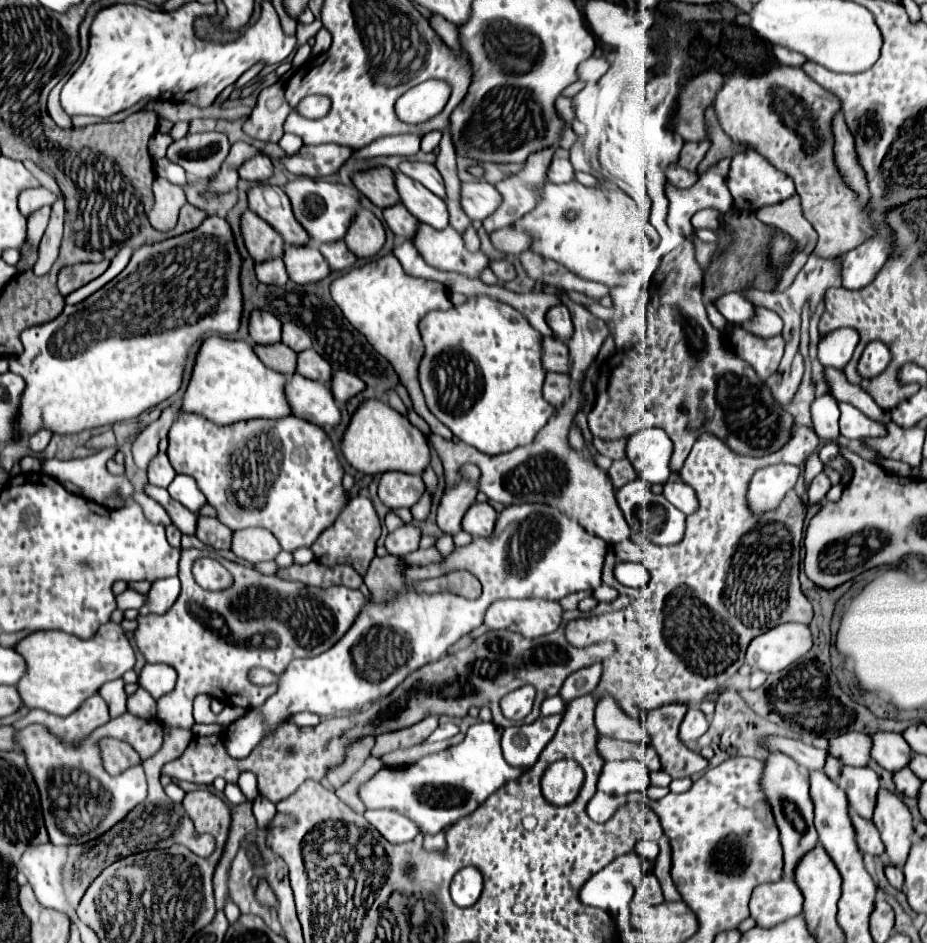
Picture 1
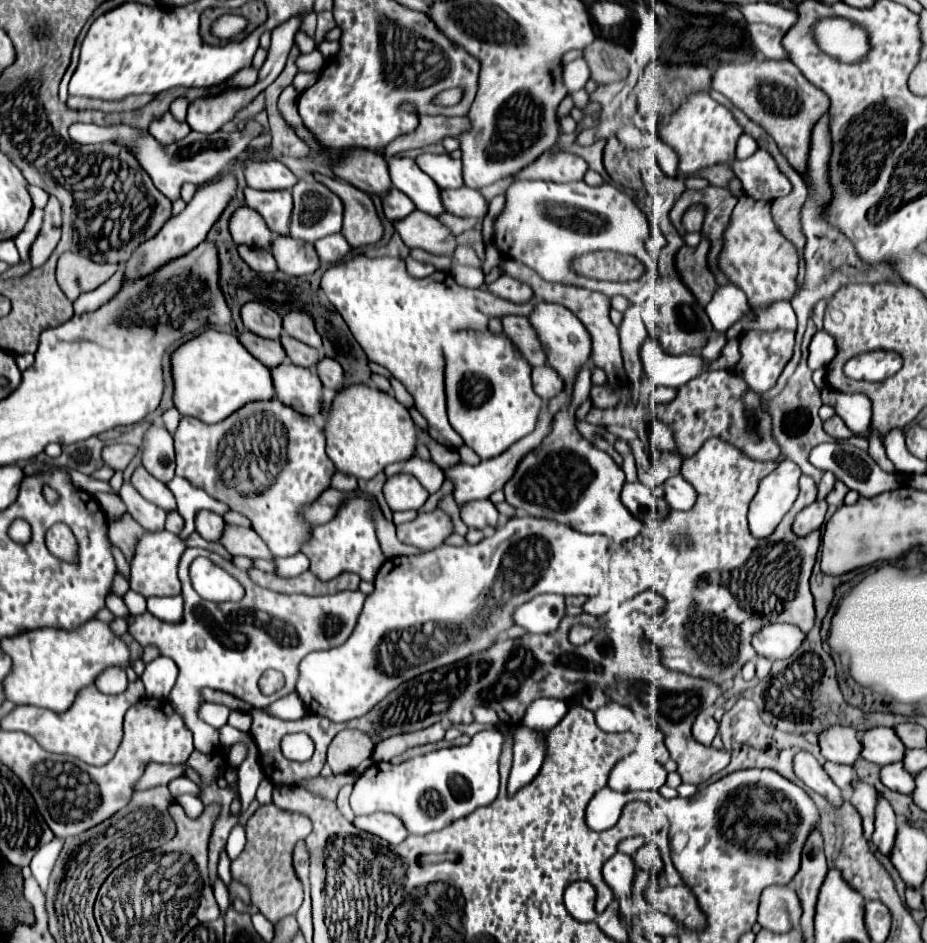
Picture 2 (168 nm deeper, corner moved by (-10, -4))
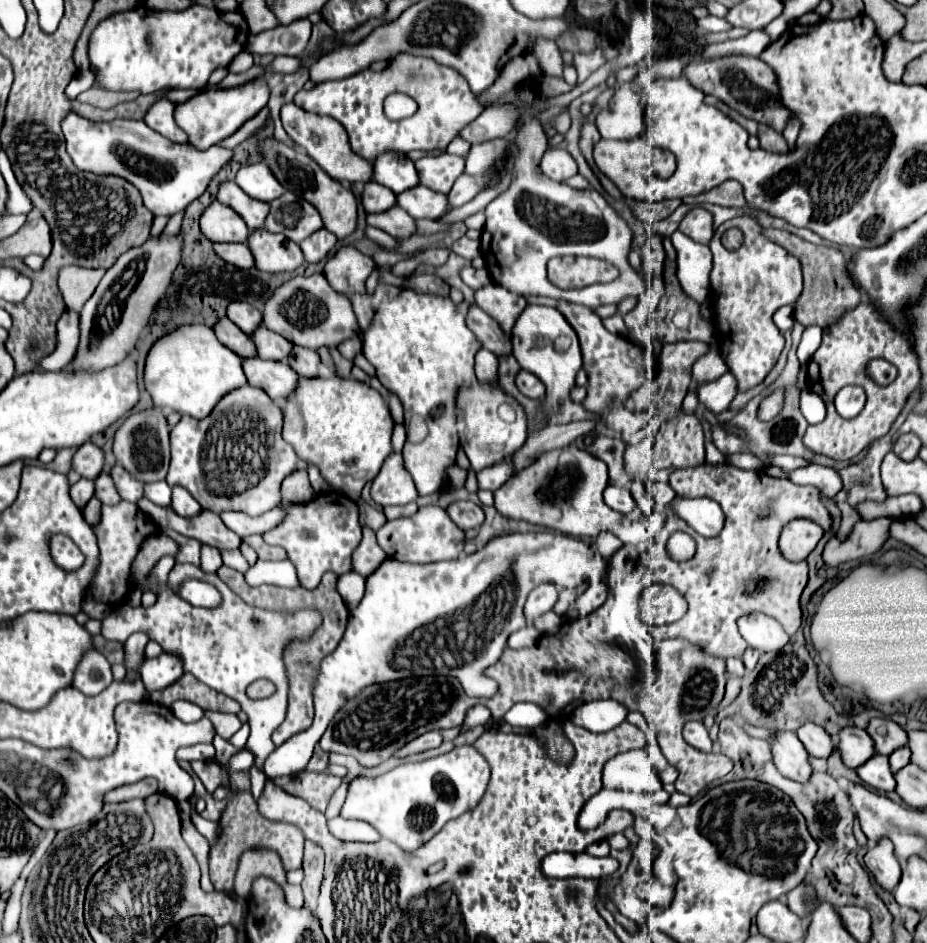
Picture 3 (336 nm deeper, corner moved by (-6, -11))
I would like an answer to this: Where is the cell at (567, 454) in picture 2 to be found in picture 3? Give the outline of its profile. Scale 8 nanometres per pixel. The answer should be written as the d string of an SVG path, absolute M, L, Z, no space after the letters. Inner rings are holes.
M556 448L550 452L544 452L530 468L524 468L516 476L512 476L500 490L496 490L494 492L494 506L506 518L524 520L524 522L530 522L536 526L546 526L552 530L560 530L560 532L572 534L572 536L596 538L602 530L610 530L624 544L638 544L638 542L650 538L650 534L660 530L660 528L652 528L650 520L632 522L632 524L622 522L624 516L620 512L614 512L612 508L608 508L602 500L602 492L606 486L608 486L608 468L600 458L588 454L586 450L580 450L580 448Z

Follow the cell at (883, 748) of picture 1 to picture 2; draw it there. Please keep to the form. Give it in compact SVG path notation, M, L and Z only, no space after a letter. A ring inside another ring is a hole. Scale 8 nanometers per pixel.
M874 727L866 731L862 737L862 743L864 743L862 757L870 763L884 767L890 763L904 761L906 747L896 735L896 731L890 727Z

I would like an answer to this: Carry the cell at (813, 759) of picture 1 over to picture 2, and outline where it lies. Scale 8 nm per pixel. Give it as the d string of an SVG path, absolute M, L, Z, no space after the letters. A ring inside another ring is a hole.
M826 761L826 763L824 763L824 771L832 777L832 781L834 781L842 791L850 791L852 781L854 781L852 765L834 765L834 763Z

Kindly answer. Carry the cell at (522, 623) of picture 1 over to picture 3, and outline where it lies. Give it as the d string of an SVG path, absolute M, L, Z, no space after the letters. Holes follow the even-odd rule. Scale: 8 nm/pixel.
M544 582L544 584L536 586L528 594L528 600L526 600L526 606L524 606L526 618L534 620L536 616L552 610L552 606L556 604L556 600L558 600L558 588L552 582Z

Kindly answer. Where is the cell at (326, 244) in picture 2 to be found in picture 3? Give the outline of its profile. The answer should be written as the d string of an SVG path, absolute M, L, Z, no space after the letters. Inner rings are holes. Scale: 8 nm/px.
M320 228L300 242L300 250L304 254L304 260L320 262L334 250L336 242L338 242L338 238L332 232L328 232L326 228Z

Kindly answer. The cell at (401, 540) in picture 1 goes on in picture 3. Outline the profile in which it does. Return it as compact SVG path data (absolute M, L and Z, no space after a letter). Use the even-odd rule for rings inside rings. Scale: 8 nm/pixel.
M420 506L416 514L408 518L388 520L378 532L378 546L386 552L388 558L404 562L440 562L454 560L464 552L464 532L446 516L440 506Z

